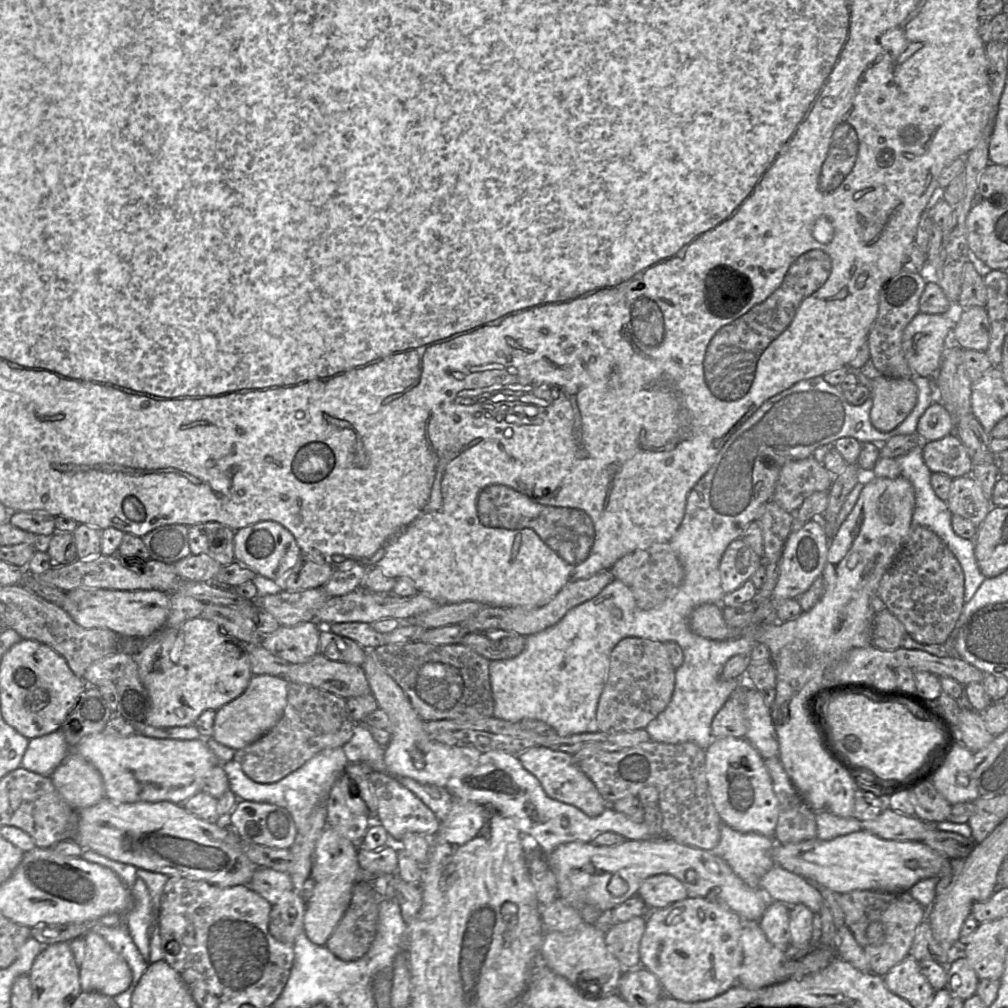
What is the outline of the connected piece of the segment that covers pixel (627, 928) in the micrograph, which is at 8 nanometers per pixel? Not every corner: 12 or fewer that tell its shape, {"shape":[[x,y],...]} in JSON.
{"shape":[[646,916],[615,923],[605,943],[624,969],[640,966]]}

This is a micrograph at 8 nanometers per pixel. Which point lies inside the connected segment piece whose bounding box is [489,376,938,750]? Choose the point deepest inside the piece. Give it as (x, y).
(558, 678)

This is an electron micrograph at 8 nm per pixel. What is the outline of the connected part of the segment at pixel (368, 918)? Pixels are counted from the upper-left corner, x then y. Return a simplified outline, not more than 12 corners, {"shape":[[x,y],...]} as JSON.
{"shape":[[357,881],[325,946],[343,961],[362,957],[376,936],[379,897]]}

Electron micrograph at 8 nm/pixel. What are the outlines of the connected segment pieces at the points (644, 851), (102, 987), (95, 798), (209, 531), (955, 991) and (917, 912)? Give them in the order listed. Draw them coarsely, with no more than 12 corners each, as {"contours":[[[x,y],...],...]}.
{"contours":[[[664,834],[546,855],[558,897],[613,910],[669,874],[759,921],[770,902],[712,850]],[[84,935],[82,991],[115,996],[132,981],[102,936]],[[75,751],[50,777],[77,812],[105,797],[100,772]],[[221,523],[189,527],[192,555],[235,561],[235,531]],[[964,957],[947,965],[946,989],[963,1001],[980,979]],[[853,890],[839,904],[884,977],[927,910],[907,891]]]}

